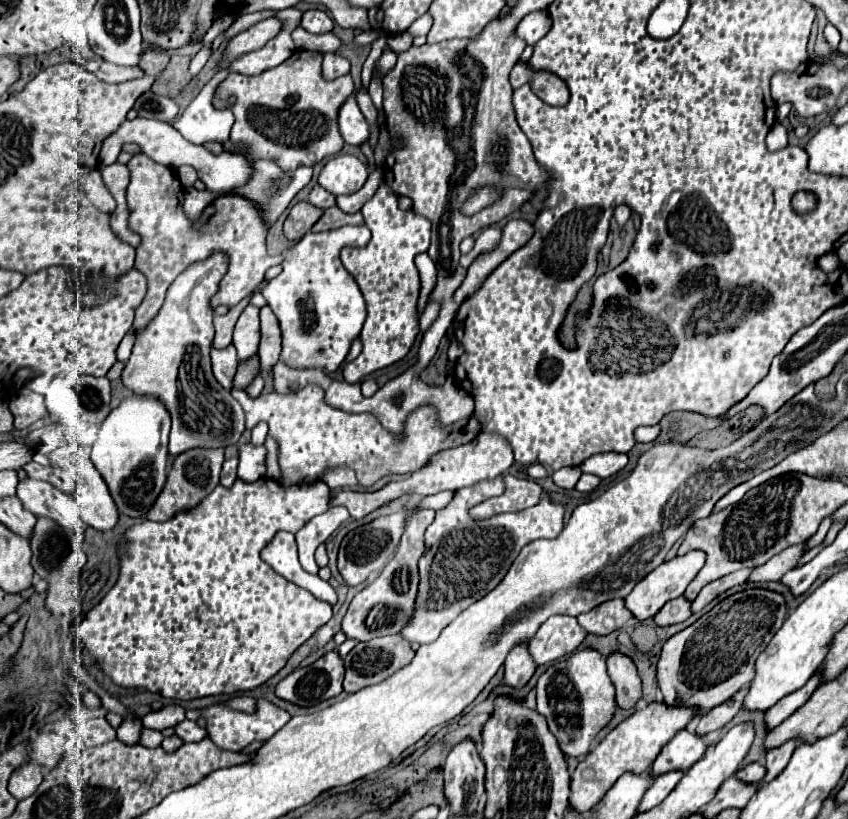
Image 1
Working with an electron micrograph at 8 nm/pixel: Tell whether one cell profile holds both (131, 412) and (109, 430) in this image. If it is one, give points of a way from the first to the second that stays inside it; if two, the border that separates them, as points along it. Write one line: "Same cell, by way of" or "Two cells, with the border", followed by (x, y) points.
Same cell, by way of (118, 421)

